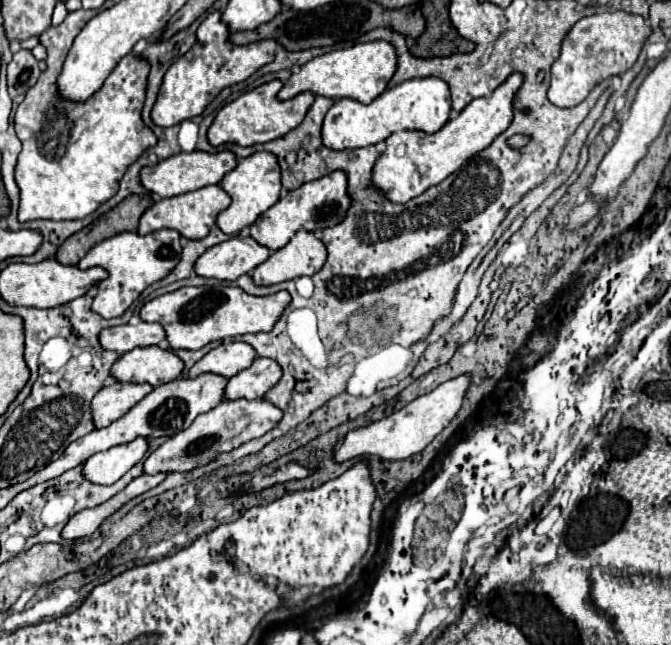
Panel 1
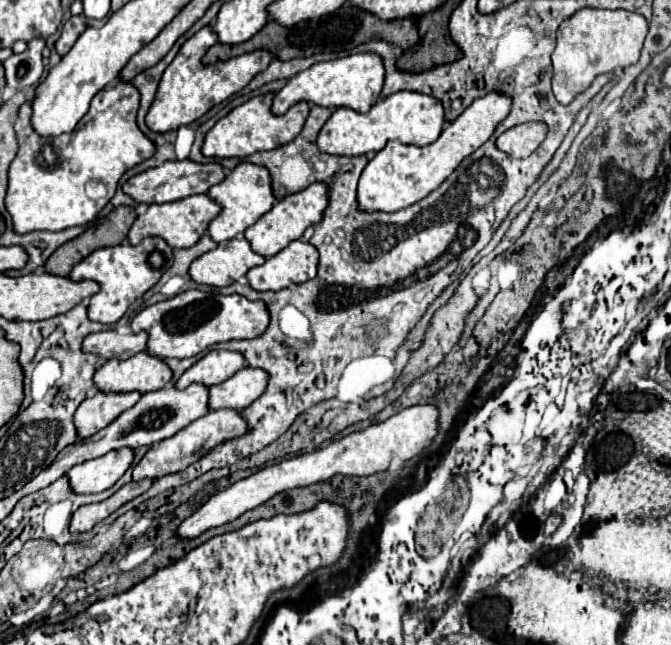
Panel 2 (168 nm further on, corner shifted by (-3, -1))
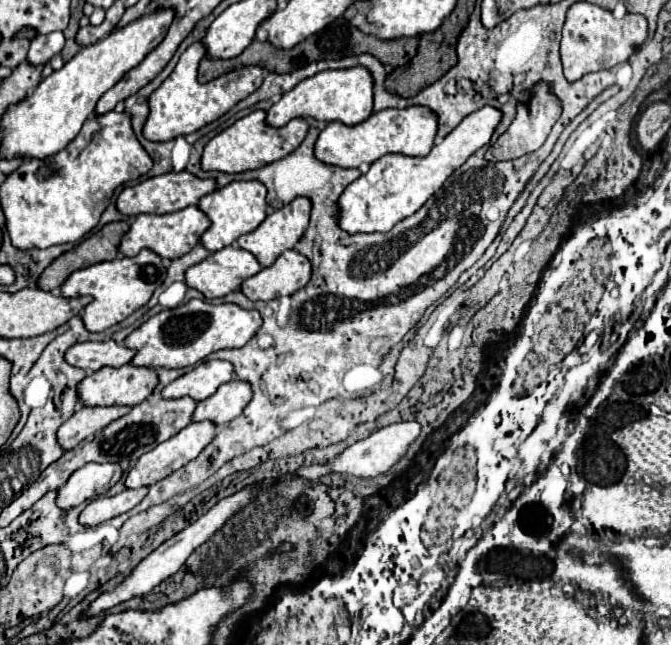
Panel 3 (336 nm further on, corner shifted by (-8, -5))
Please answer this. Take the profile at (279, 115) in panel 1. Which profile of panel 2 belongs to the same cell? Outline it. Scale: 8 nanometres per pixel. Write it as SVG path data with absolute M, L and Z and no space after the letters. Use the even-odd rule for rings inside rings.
M273 93L257 95L249 101L245 101L243 105L235 107L223 119L219 119L215 123L215 127L205 137L203 155L207 155L207 157L247 157L247 155L253 155L257 151L281 147L281 145L289 143L291 139L295 139L301 133L305 119L309 115L309 103L299 101L287 113L273 115L271 101L273 101Z

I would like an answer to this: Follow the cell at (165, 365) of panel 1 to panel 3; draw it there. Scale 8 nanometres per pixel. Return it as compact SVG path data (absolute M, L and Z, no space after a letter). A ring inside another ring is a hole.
M124 365L124 367L102 367L98 371L94 371L92 375L86 375L78 387L76 393L80 395L80 401L86 407L110 407L110 405L138 405L142 403L148 395L152 395L154 387L158 383L158 377L152 369L148 367L134 367L134 365Z

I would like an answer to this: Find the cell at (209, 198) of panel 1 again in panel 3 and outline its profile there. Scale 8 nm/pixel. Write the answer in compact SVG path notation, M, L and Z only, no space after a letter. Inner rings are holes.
M196 205L166 215L138 215L120 241L120 253L124 257L136 257L140 249L150 249L162 259L178 259L186 255L194 245L198 245L200 235L208 227L210 227L210 219Z

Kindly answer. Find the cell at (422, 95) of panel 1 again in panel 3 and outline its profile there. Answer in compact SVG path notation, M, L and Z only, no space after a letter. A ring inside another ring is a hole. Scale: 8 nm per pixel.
M408 107L408 109L384 109L372 113L360 125L344 125L344 123L328 123L318 135L314 155L328 165L352 169L362 163L374 163L386 153L400 153L408 157L424 157L430 153L434 137L438 129L438 117L430 107Z

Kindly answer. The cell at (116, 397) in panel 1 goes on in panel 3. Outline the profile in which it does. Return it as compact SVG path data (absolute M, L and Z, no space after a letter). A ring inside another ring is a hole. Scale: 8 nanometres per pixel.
M80 407L68 421L60 425L56 431L58 443L64 451L70 451L80 441L94 437L98 431L102 431L112 421L126 415L130 407Z

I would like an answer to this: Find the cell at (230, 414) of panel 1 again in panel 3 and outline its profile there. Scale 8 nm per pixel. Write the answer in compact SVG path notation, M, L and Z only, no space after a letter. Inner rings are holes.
M200 421L200 423L190 423L186 425L180 433L176 433L174 437L170 437L168 441L160 443L158 447L154 447L152 451L144 453L136 465L128 471L128 477L126 477L126 487L148 487L152 483L158 483L162 481L164 477L168 477L172 471L184 467L188 461L196 459L198 453L214 439L216 435L216 427L214 423L208 423L208 421Z

